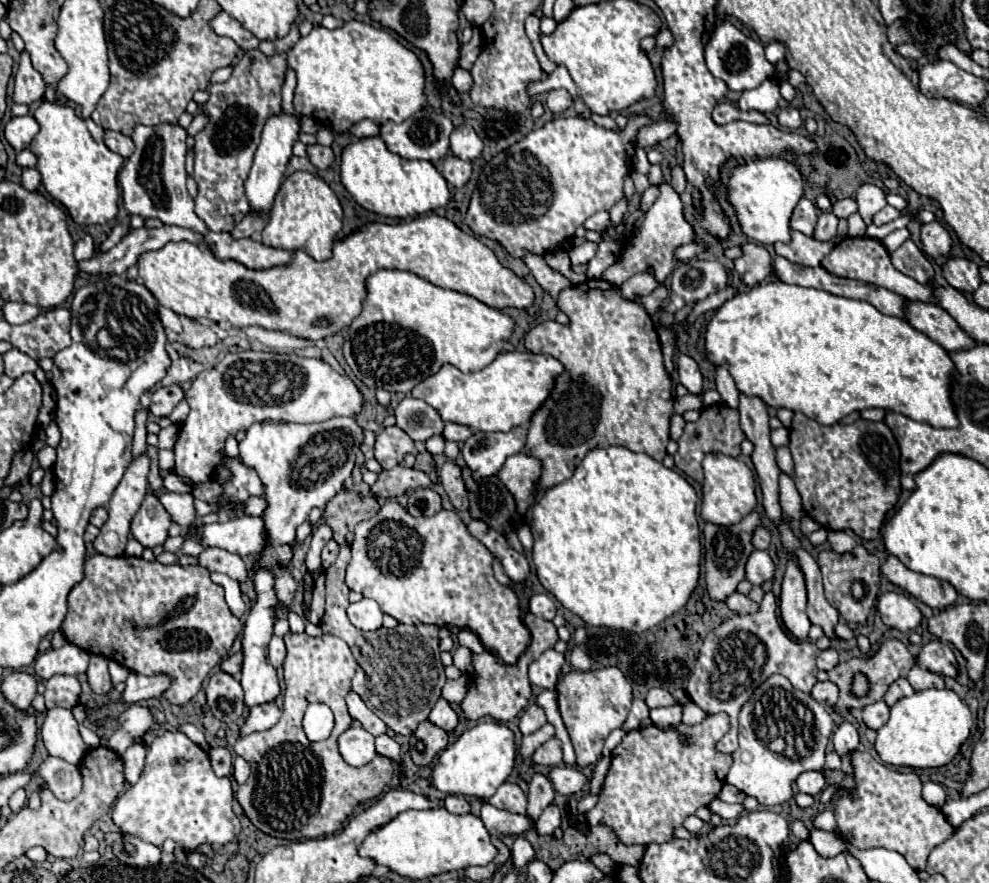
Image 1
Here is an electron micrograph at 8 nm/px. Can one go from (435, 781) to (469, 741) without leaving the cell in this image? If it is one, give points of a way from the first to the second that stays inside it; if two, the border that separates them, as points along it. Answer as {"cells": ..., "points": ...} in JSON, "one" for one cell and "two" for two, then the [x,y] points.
{"cells":"one","points":[[441,775],[453,771]]}

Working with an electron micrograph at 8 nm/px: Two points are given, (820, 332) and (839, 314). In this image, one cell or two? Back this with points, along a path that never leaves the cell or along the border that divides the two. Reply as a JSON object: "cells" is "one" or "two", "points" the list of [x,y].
{"cells":"one","points":[[827,320]]}

